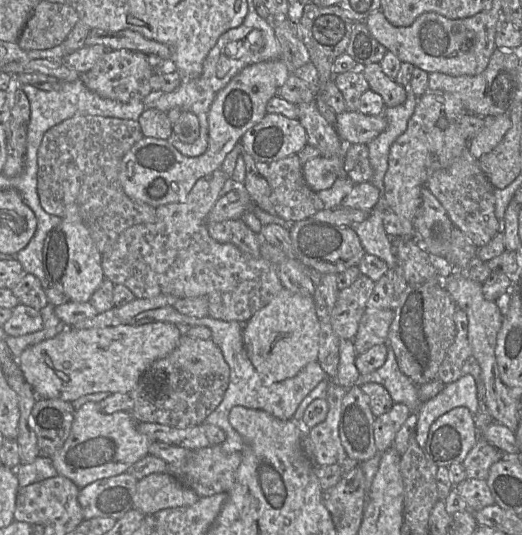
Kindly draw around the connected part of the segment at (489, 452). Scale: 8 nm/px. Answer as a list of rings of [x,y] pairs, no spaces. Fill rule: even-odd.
[[[479,437],[462,462],[467,479],[486,480],[490,467],[504,455],[502,451]]]

